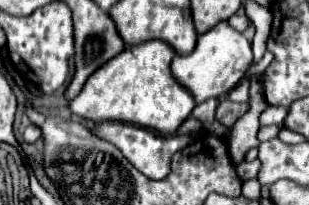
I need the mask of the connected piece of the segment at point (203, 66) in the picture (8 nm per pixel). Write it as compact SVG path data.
M222 21L210 31L198 35L198 43L190 55L172 59L172 75L182 87L186 87L196 103L204 103L212 97L224 97L230 93L244 79L252 61L254 57L250 41L242 33L234 31L226 21Z

